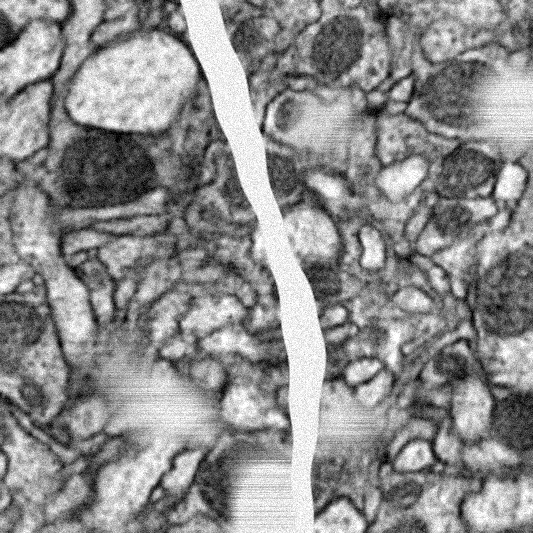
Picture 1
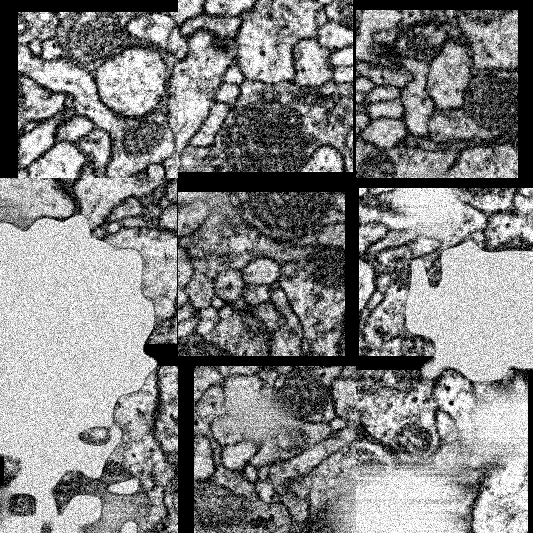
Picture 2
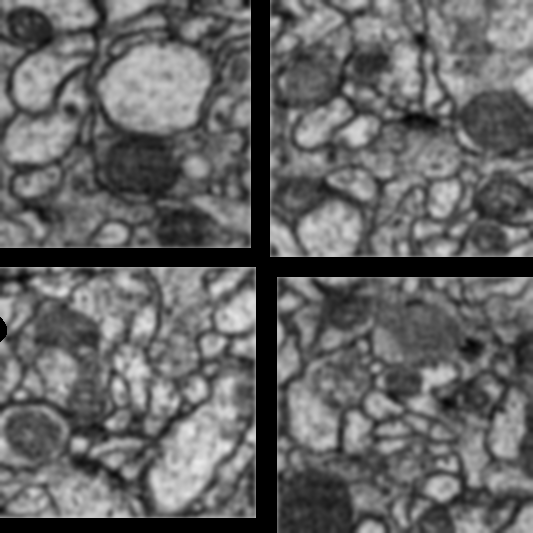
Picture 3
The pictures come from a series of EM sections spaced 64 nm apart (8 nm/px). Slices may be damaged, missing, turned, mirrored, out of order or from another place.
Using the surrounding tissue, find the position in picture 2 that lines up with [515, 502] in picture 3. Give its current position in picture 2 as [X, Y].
[457, 144]

